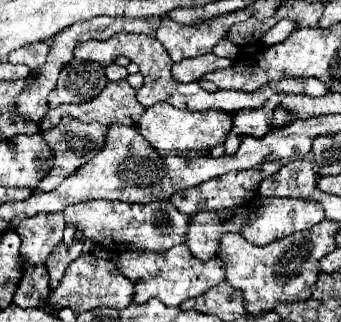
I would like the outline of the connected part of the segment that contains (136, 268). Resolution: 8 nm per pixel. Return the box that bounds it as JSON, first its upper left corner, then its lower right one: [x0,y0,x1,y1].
[114,244,224,306]

